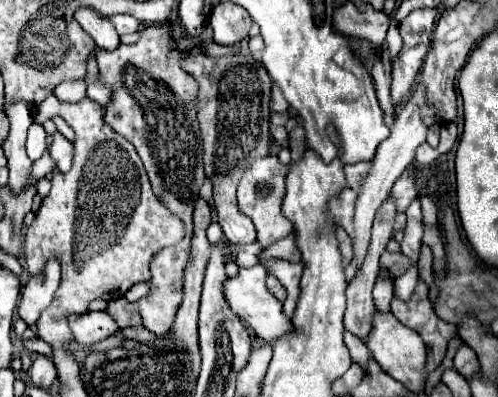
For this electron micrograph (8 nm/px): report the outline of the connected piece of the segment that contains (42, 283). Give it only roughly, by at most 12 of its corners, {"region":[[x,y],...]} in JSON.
{"region":[[50,259],[24,287],[18,317],[28,327],[50,305],[60,265]]}

